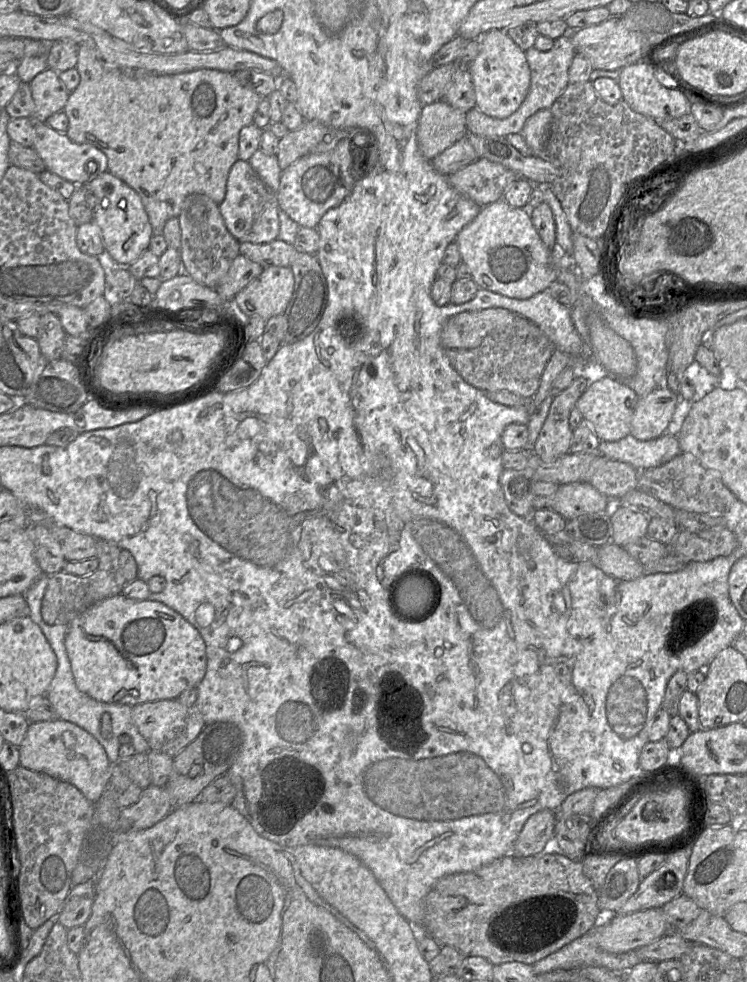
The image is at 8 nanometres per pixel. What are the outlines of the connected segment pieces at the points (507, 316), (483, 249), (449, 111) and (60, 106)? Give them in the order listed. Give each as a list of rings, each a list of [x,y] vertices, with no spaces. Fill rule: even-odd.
[[[503,308],[458,313],[443,325],[440,341],[451,365],[470,385],[484,391],[506,390],[523,398],[537,392],[554,345],[538,326]]]
[[[503,199],[481,207],[478,215],[457,234],[454,241],[471,279],[481,289],[525,300],[558,281],[569,288],[573,307],[580,310],[585,321],[588,313],[596,310],[592,298],[582,290],[582,279],[571,255],[557,247],[556,238],[554,250],[546,247],[532,224],[529,209],[511,207]]]
[[[438,100],[422,108],[417,143],[424,158],[431,161],[465,136],[466,113]]]
[[[47,68],[37,74],[29,83],[34,102],[32,119],[34,122],[46,123],[47,119],[63,111],[70,92],[59,78],[59,73]]]

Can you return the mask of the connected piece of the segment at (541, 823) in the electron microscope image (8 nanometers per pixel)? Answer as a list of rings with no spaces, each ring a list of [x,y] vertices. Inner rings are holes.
[[[545,809],[531,815],[513,843],[511,853],[518,857],[539,854],[549,848],[554,836],[554,811]]]

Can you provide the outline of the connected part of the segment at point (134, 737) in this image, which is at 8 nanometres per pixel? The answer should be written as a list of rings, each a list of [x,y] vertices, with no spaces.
[[[49,575],[40,576],[25,592],[25,598],[29,607],[29,617],[39,625],[57,657],[57,669],[46,693],[57,716],[62,720],[78,725],[90,733],[105,749],[108,760],[111,764],[116,764],[120,759],[118,754],[120,747],[118,737],[121,734],[128,734],[131,737],[131,743],[134,746],[136,753],[148,753],[150,751],[149,744],[133,723],[132,706],[128,704],[99,702],[77,688],[71,669],[71,663],[64,644],[68,625],[49,625],[43,620],[41,615],[42,600],[48,583]]]

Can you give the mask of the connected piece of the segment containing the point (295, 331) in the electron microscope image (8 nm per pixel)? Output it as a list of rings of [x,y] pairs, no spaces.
[[[298,250],[290,268],[294,275],[294,291],[283,313],[286,321],[283,343],[295,343],[307,337],[319,324],[328,304],[328,284],[315,255]]]

